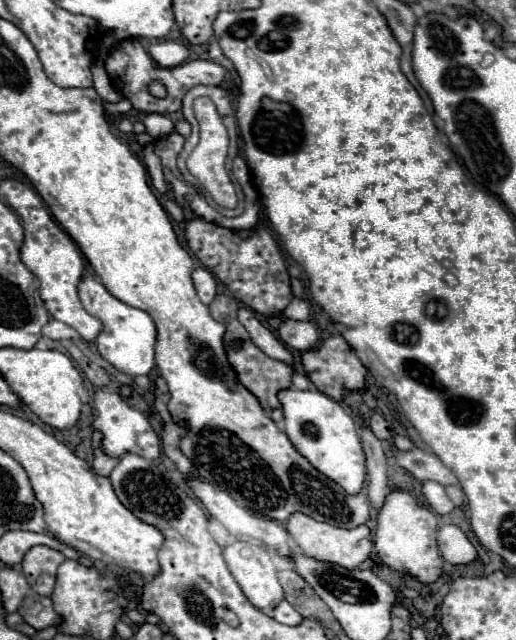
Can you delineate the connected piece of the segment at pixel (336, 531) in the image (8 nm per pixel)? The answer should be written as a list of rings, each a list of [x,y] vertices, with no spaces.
[[[295,512],[289,520],[287,520],[287,530],[293,536],[293,540],[297,542],[297,546],[311,558],[323,560],[323,562],[331,562],[331,564],[339,564],[343,568],[357,568],[359,564],[363,564],[371,550],[373,550],[373,542],[371,542],[371,532],[369,528],[357,526],[353,530],[347,528],[339,528],[339,526],[331,526],[327,522],[317,522],[311,516],[303,514],[303,512]]]

